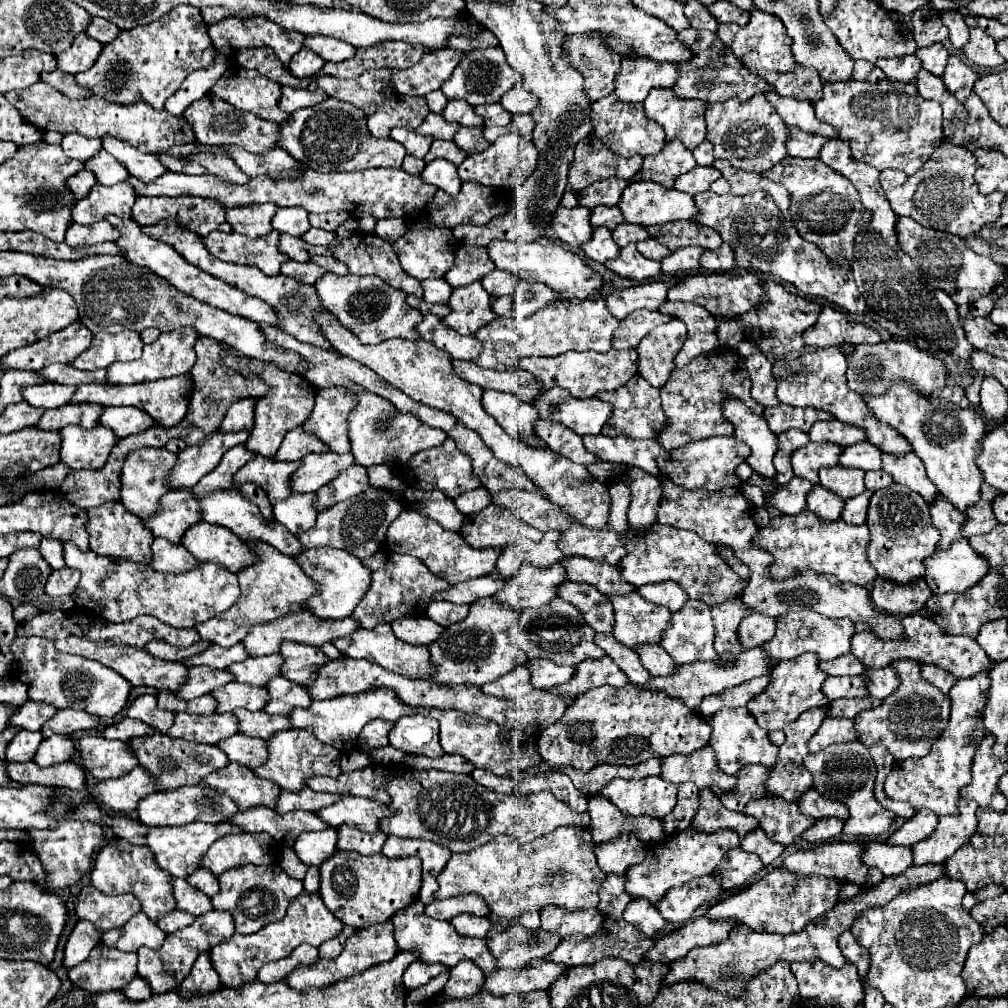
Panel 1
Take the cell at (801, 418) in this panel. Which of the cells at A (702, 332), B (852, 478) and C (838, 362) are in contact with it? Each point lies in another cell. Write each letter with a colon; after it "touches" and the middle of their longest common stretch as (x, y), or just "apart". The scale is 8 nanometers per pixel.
A: apart
B: apart
C: touches (808, 406)

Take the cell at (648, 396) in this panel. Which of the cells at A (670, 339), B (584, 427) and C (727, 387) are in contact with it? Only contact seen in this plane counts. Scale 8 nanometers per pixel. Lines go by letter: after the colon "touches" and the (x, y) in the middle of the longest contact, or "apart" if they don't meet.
A: touches (648, 381)
B: touches (611, 413)
C: touches (664, 413)

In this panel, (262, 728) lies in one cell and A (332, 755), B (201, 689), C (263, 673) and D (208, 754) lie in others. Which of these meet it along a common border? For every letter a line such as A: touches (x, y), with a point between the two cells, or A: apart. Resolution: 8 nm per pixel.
A: touches (278, 732)
B: apart
C: apart
D: apart

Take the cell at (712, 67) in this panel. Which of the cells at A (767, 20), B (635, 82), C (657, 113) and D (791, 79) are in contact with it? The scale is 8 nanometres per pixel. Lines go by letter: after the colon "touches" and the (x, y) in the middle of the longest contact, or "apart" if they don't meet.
A: touches (733, 53)
B: touches (678, 75)
C: touches (687, 98)
D: touches (764, 79)

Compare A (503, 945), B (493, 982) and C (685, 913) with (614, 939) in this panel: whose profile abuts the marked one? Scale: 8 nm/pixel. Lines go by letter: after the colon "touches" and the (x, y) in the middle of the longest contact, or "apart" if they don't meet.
A: touches (554, 948)
B: touches (557, 962)
C: apart

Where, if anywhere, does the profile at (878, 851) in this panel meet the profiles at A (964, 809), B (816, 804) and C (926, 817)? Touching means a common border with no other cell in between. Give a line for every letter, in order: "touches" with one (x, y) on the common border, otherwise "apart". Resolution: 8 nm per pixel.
A: touches (912, 855)
B: apart
C: touches (895, 845)

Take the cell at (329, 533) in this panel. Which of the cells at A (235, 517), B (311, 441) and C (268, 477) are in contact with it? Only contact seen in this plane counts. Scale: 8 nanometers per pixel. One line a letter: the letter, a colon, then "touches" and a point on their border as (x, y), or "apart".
A: touches (300, 542)
B: apart
C: apart

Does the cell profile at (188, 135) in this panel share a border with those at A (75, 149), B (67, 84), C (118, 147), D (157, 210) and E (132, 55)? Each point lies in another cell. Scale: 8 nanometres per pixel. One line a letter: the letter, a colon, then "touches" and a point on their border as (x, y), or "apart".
A: touches (81, 134)
B: touches (62, 92)
C: touches (129, 143)
D: apart
E: touches (128, 103)

